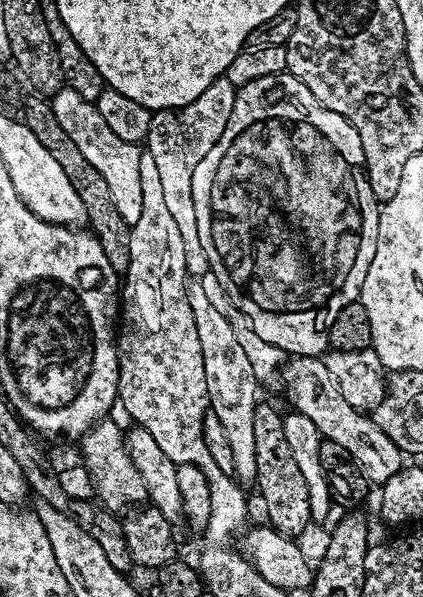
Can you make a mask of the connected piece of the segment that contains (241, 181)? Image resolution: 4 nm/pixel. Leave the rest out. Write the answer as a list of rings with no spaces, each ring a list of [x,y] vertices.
[[[289,72],[261,76],[260,79],[238,87],[233,112],[229,116],[229,124],[225,124],[225,132],[221,132],[221,140],[217,140],[217,144],[205,152],[201,164],[197,164],[193,172],[193,208],[197,208],[197,236],[205,248],[210,273],[217,276],[233,304],[252,321],[257,335],[267,343],[281,348],[284,355],[297,358],[320,357],[328,349],[333,320],[341,308],[358,299],[359,289],[365,284],[365,272],[369,272],[369,264],[373,264],[373,252],[377,248],[381,206],[369,188],[367,171],[363,165],[361,136],[357,136],[357,128],[353,128],[345,116],[322,106],[305,83]]]

